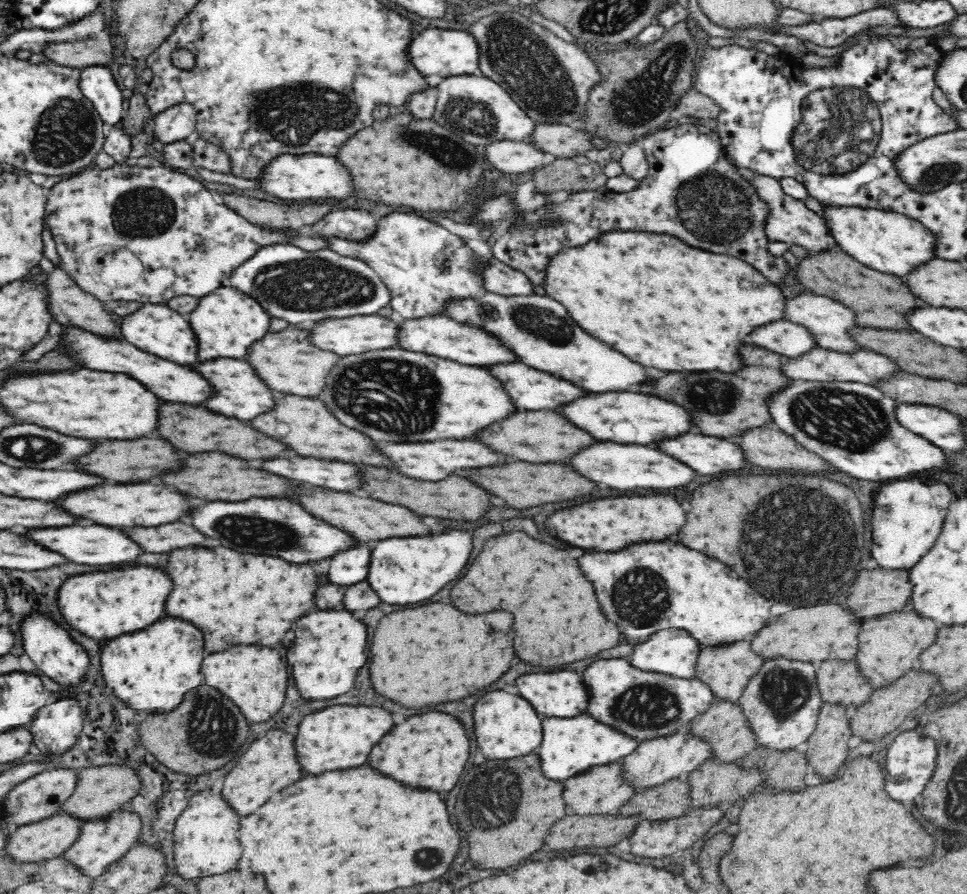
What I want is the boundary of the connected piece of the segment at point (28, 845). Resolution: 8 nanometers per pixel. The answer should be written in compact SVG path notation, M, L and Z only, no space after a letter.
M66 814L50 816L42 822L22 825L8 836L3 850L22 863L39 863L60 856L75 840L81 822Z

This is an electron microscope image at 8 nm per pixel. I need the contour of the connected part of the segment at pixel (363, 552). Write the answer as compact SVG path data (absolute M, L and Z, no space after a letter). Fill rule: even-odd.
M364 546L360 550L348 550L344 554L338 554L336 558L330 560L330 568L326 574L328 584L352 586L360 580L366 580L368 558L370 558L370 550L366 550Z

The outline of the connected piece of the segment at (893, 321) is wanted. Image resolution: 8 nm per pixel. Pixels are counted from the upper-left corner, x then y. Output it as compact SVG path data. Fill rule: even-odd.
M836 248L824 253L812 253L800 260L795 269L799 286L816 295L835 299L856 311L860 327L882 330L908 330L915 332L910 316L918 308L918 295L911 286L896 276L888 276L862 264L848 253Z

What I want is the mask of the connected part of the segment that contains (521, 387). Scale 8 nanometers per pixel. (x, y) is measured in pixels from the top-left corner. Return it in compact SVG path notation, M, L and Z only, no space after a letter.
M510 364L510 366L496 366L492 372L504 380L508 392L514 396L518 408L528 410L558 410L578 398L590 396L588 390L578 388L572 382L554 378L552 374L538 372L526 364Z

